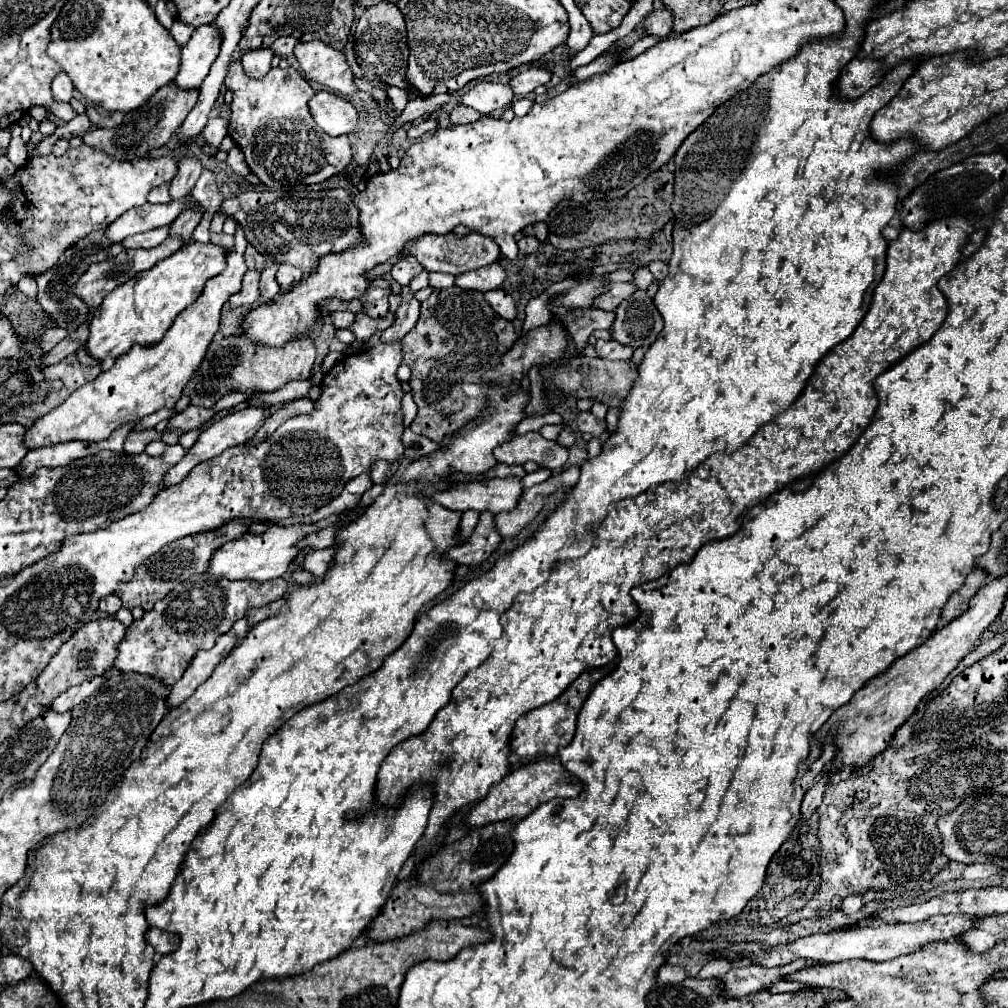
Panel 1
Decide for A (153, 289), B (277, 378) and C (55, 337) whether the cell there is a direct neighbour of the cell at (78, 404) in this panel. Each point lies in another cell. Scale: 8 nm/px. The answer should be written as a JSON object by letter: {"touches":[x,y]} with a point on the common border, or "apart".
{"A":{"touches":[181,311]},"B":{"touches":[196,368]},"C":"apart"}

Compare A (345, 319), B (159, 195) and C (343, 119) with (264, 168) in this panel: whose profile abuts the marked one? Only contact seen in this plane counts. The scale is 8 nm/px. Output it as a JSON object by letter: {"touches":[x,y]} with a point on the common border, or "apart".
{"A":"apart","B":"apart","C":{"touches":[317,124]}}

